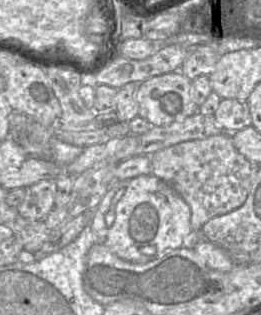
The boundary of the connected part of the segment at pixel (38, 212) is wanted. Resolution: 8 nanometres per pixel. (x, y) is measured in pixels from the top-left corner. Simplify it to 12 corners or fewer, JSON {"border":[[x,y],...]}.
{"border":[[56,182],[26,189],[20,217],[44,220],[55,207]]}

